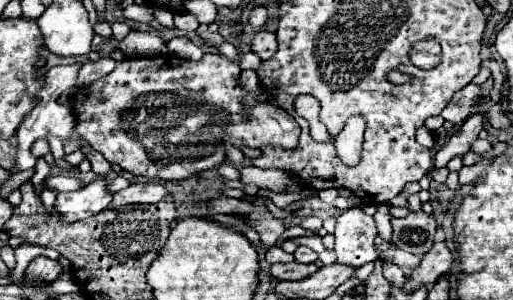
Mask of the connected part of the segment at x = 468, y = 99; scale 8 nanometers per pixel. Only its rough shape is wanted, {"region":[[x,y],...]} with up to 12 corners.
{"region":[[468,84],[442,110],[442,118],[462,124],[480,102],[482,88]]}

